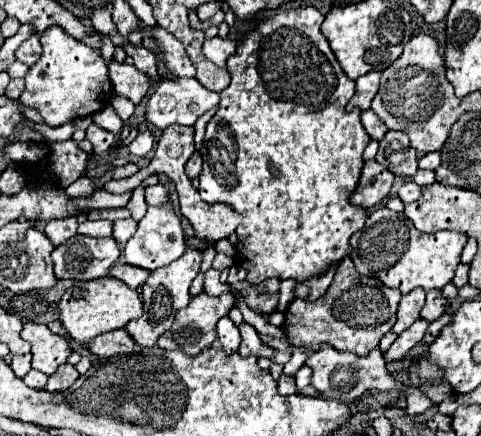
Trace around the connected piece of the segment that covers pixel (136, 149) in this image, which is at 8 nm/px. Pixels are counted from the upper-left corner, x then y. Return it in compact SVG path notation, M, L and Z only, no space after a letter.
M142 130L138 132L138 136L134 138L134 142L128 146L128 152L134 156L146 156L150 154L154 148L154 134L150 130Z

